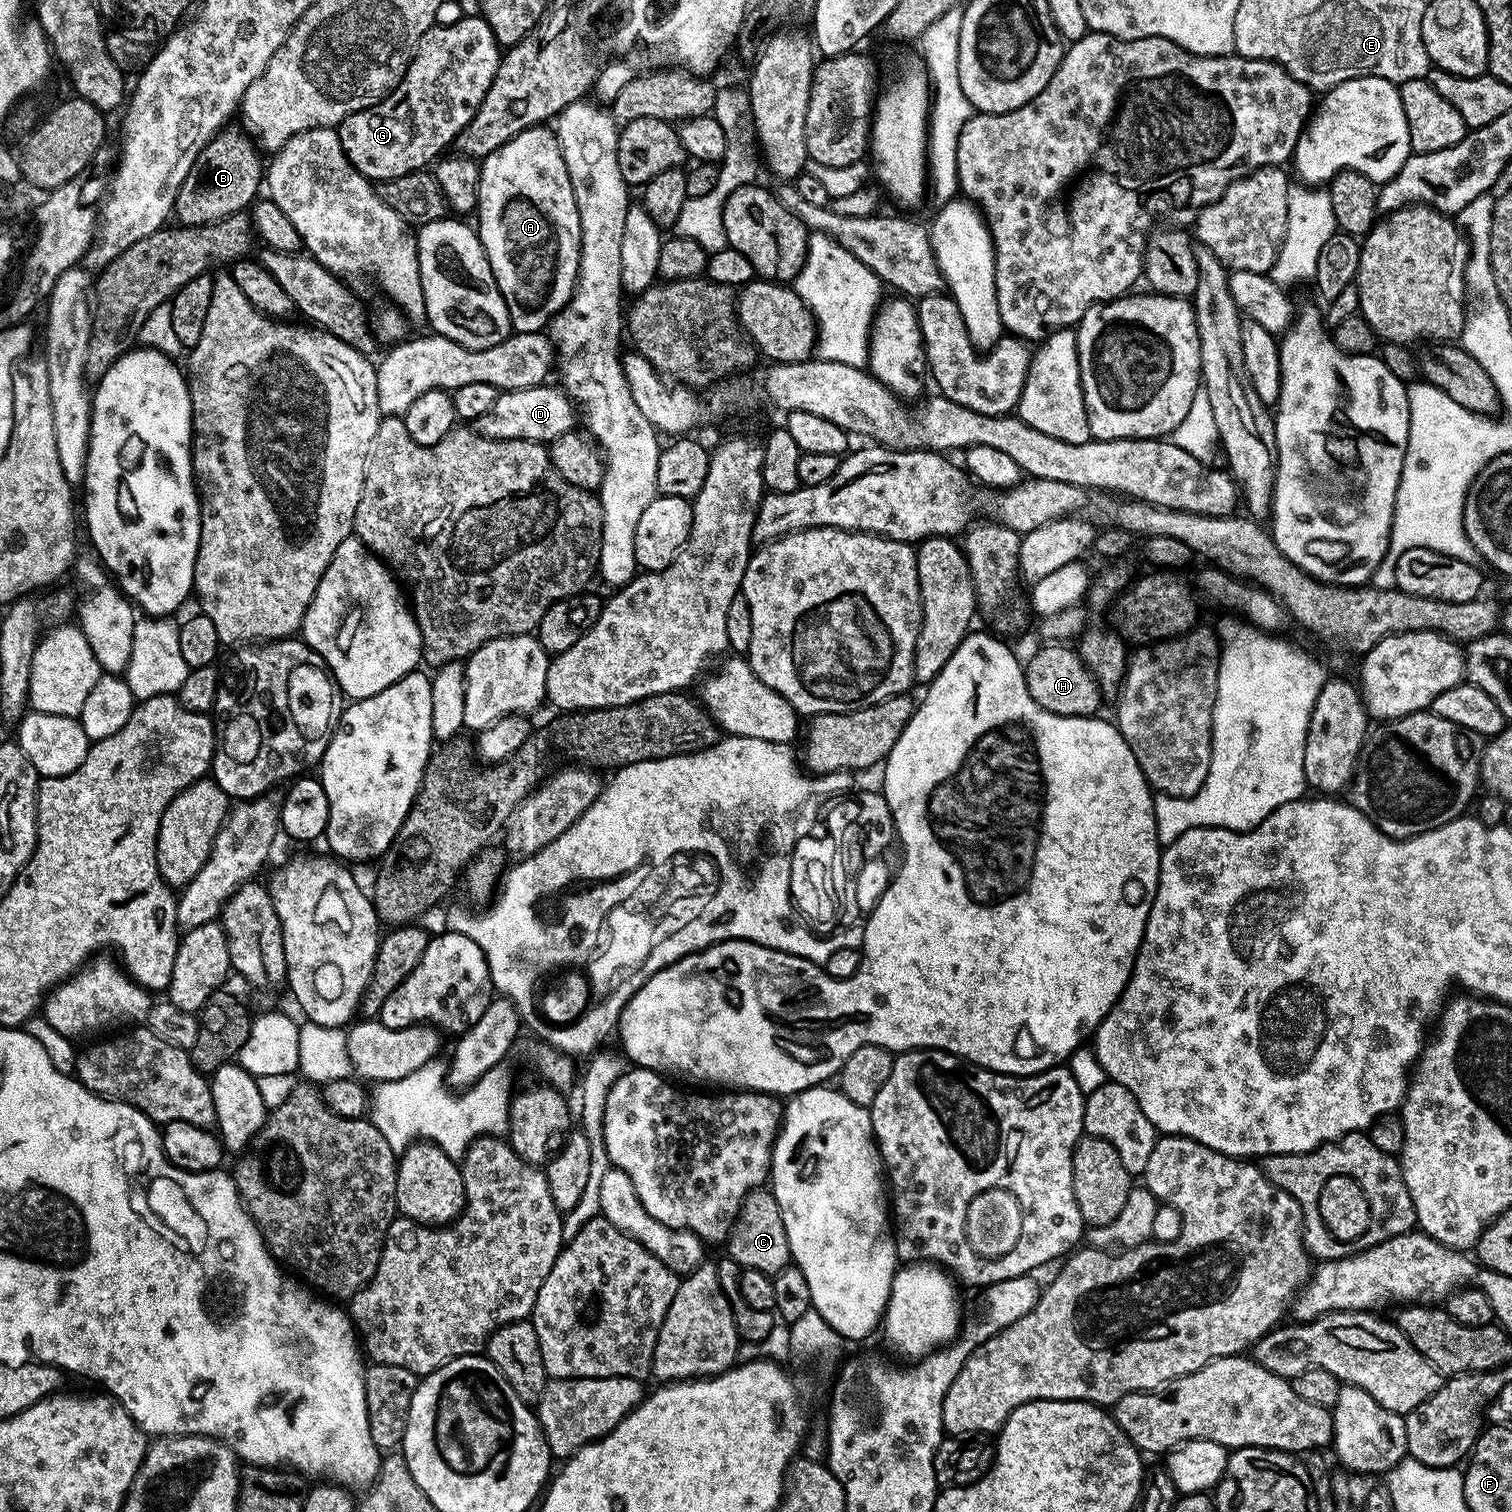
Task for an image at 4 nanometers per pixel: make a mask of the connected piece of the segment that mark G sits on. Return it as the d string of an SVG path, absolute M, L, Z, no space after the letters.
M464 15L453 24L436 24L420 40L416 55L396 89L374 106L350 114L338 125L346 158L373 182L427 169L472 121L478 106L482 106L482 98L486 98L486 90L490 90L494 74L498 74L501 55L501 45L497 44L494 30L490 30L483 15Z

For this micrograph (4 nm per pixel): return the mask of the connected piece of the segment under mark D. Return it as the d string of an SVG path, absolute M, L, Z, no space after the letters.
M545 382L526 390L500 392L494 406L490 406L490 410L486 410L486 414L482 414L482 418L475 420L476 431L486 438L494 438L495 440L538 440L541 442L554 441L562 434L573 431L578 424L577 405L563 387L551 388L550 385L551 383Z

